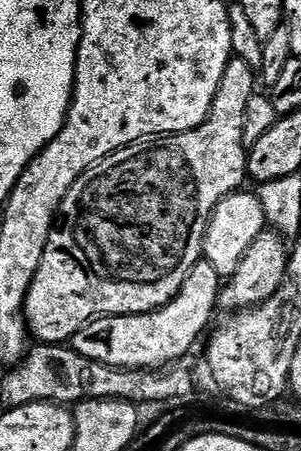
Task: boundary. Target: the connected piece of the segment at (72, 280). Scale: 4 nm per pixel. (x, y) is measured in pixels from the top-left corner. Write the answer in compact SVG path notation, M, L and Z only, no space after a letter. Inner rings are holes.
M231 57L222 77L220 88L214 97L214 106L210 109L210 115L208 115L204 124L200 124L195 130L189 130L183 134L171 134L159 137L157 140L135 142L133 146L126 146L122 150L117 150L115 154L108 155L103 162L98 162L78 177L76 184L72 184L68 196L64 196L64 200L58 205L56 221L54 227L50 229L48 244L44 248L44 256L40 256L36 276L28 288L24 317L29 337L35 343L69 343L74 334L80 332L80 328L84 328L96 318L114 318L118 314L150 314L153 310L159 310L161 306L167 306L178 295L188 272L192 272L192 268L197 262L203 261L204 236L208 228L208 220L212 216L216 204L220 204L220 200L224 200L228 195L235 193L241 187L238 185L242 181L247 181L246 159L248 148L242 143L242 125L244 124L244 108L248 108L248 100L255 93L256 72L248 64L244 64L244 60Z

